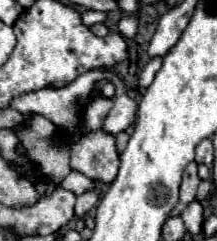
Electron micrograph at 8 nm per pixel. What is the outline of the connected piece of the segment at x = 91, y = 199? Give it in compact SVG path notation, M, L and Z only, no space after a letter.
M97 182L97 188L95 188L93 192L85 192L85 194L81 194L81 196L77 198L77 204L75 204L75 216L77 216L77 218L83 218L83 216L97 204L101 186L103 186L103 184Z

